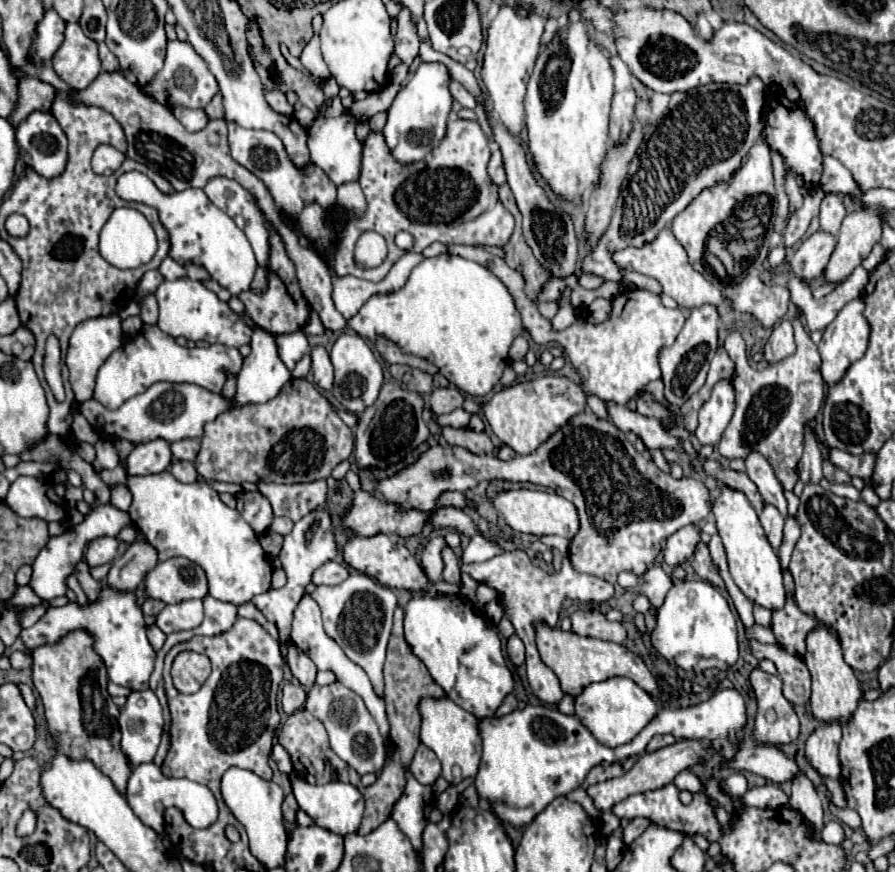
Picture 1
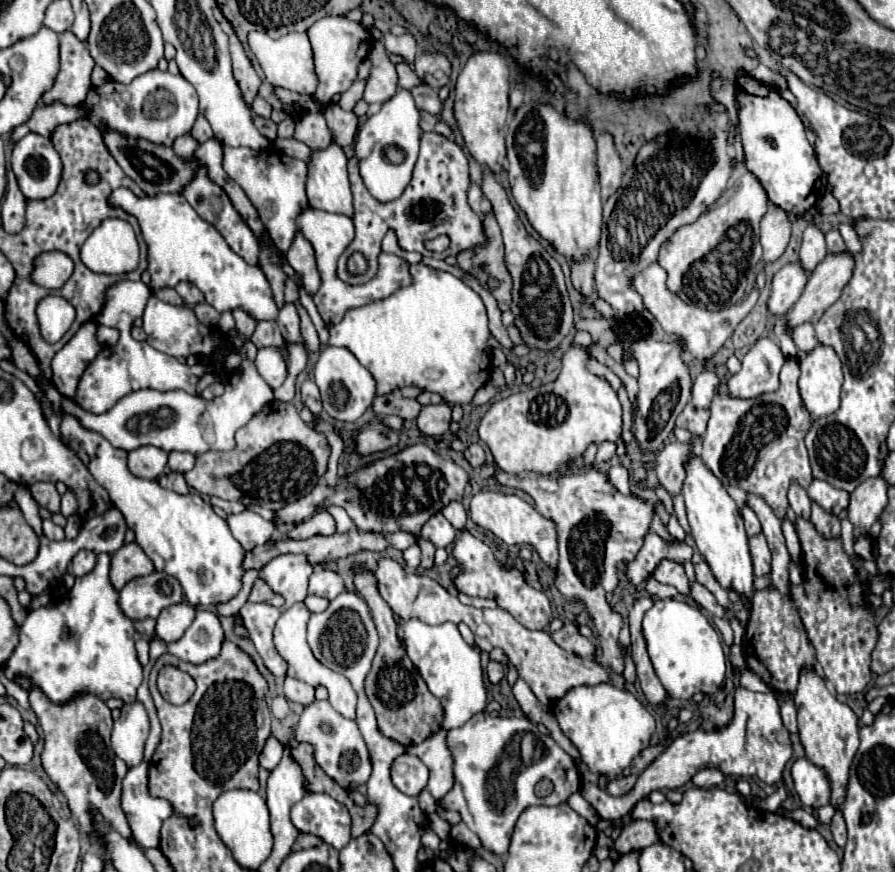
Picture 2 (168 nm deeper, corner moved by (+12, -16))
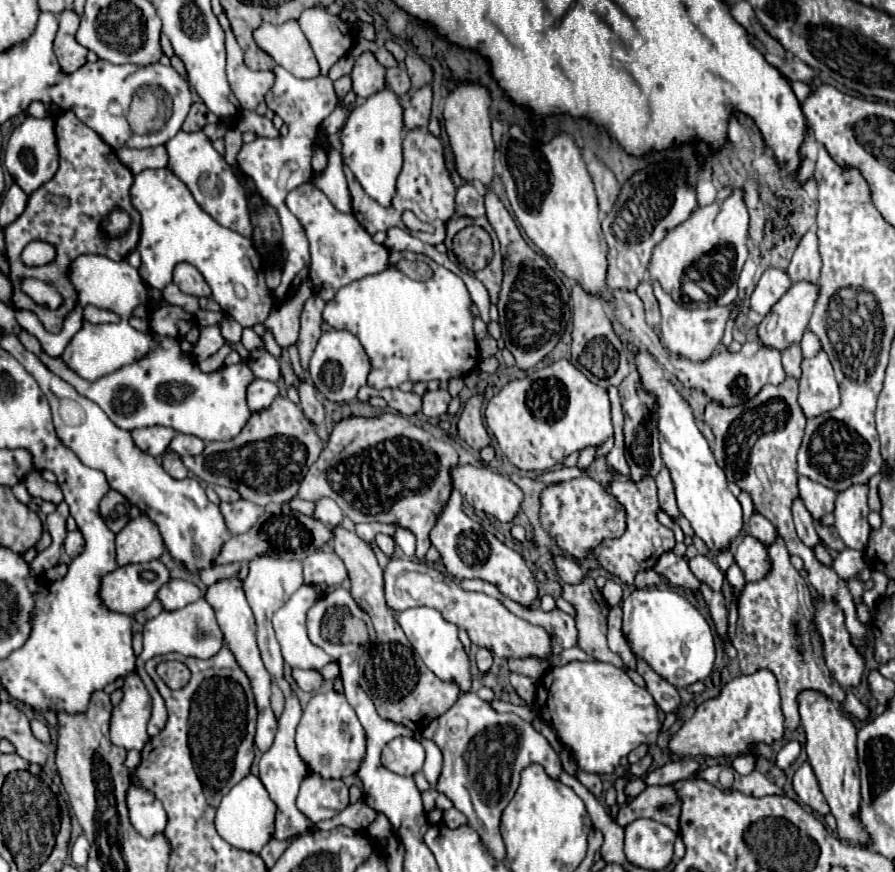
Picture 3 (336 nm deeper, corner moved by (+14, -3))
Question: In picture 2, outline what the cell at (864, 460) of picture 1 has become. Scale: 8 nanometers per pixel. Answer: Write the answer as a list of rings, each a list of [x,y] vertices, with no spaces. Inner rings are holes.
[[[814,480],[808,486],[806,492],[808,492],[808,496],[810,496],[812,502],[816,502],[818,506],[822,506],[830,514],[840,514],[846,508],[848,496],[850,496],[848,492],[830,488],[830,484],[826,484],[824,480]]]

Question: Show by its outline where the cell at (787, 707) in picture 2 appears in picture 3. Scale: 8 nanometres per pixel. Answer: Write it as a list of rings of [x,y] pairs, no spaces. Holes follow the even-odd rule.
[[[780,535],[770,543],[772,567],[768,575],[756,583],[746,583],[738,597],[738,629],[734,637],[734,647],[738,651],[738,661],[742,673],[750,675],[760,669],[768,669],[776,675],[782,711],[786,717],[786,727],[796,729],[800,725],[798,717],[798,693],[804,689],[816,689],[826,693],[832,701],[844,701],[846,693],[832,679],[822,657],[822,641],[814,629],[814,607],[812,593],[804,577],[790,563],[790,553]]]

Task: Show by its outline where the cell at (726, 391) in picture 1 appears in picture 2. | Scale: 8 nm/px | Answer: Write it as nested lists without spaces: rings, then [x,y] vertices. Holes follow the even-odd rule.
[[[670,442],[658,454],[656,476],[670,496],[678,496],[682,492],[682,480],[686,478],[686,470],[682,468],[682,464],[686,464],[686,456],[690,456],[690,452],[692,444]]]

